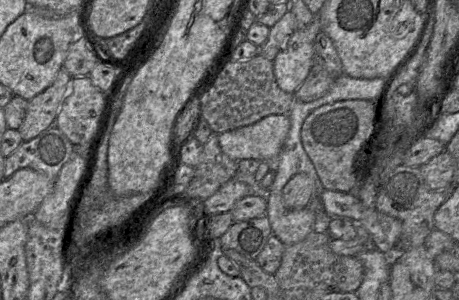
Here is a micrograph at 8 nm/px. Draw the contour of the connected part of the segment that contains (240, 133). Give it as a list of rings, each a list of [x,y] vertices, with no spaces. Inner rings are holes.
[[[287,114],[268,115],[259,121],[218,134],[221,150],[235,161],[256,159],[262,162],[275,162],[283,147],[290,128]]]

